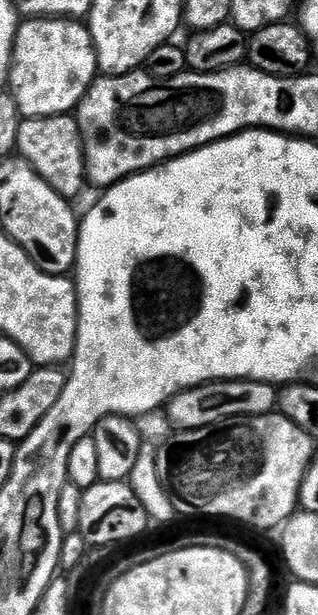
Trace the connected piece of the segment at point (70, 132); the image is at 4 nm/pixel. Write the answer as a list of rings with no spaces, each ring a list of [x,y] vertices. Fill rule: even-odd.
[[[75,115],[43,116],[21,119],[16,138],[16,152],[62,199],[75,201],[75,196],[86,188],[84,154]]]

